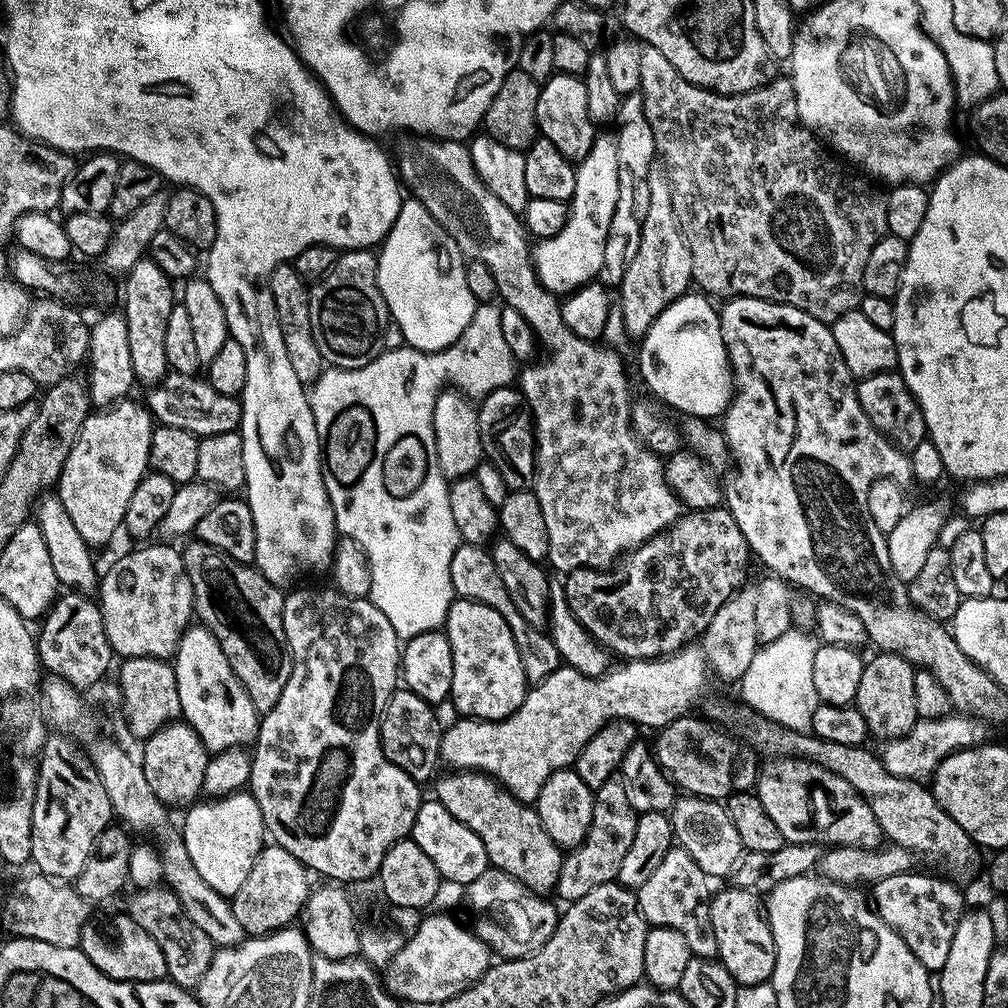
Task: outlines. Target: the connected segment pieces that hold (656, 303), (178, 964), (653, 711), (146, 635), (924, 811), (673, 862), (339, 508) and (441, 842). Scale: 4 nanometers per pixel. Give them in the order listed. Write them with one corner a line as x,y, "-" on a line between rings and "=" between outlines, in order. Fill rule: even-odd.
654,166
650,170
650,207
646,222
642,222
642,243
638,254
630,262
622,282
618,285
618,307
622,310
626,330
633,338
642,338
650,326
679,296
685,295
693,287
692,255
684,241
682,230
674,214
672,185
663,167
=
157,886
143,890
133,891
133,896
128,900
127,915
131,916
146,934
158,942
158,950
162,950
162,958
166,958
167,979
180,988
189,990
199,989
202,978
212,961
214,945
194,922
190,922
190,914
182,908
182,902
167,886
=
696,642
663,658
630,660
621,665
602,676
587,676
561,666
550,678
529,687
522,706
505,720
457,719
457,724
443,729
441,761
452,770
482,772
515,800
534,802
550,774
575,765
582,746
602,726
612,720
632,720
641,729
662,729
693,711
692,703
703,694
710,677
704,649
=
160,542
164,544
148,544
145,548
140,548
137,552
128,552
125,556
120,556
108,569
103,570
99,577
98,587
98,603
100,606
100,613
102,614
102,626
106,626
106,638
110,642
113,653
117,657
127,658
129,656
149,656
150,658
158,658
159,660
168,660
175,657
176,648
180,645
180,636
184,629
189,627
194,620
194,609
196,603
194,602
194,590
190,586
190,578
186,574
186,566
184,565
184,557
181,549
171,548
171,543
=
712,700
708,704
707,719
719,722
729,729
735,730
757,753
767,757
795,756
797,760
810,760
822,765
826,770
838,774
838,778
846,778
850,786
874,810
874,818
878,822
881,833
891,843
902,846
913,857
929,860
937,864
939,871
953,881
968,880
976,872
976,852
978,845
968,837
966,830
938,806
931,787
924,788
919,779
910,776
895,776
884,769
883,759
876,756
868,746
855,744
844,746
842,742
826,742
813,736
811,731
799,732
790,730
770,718
750,714
744,706
735,708
734,705
724,704
720,700
-
737,728
737,729
736,729
-
766,752
766,753
764,753
=
673,846
666,850
666,858
654,870
654,875
636,892
636,901
644,923
653,928
669,928
678,930
682,938
686,938
686,946
692,951
693,957
712,958
716,956
716,943
710,922
710,906
714,895
713,889
708,889
709,877
686,854
686,850
=
496,302
477,303
474,318
470,318
470,326
462,330
462,334
450,346
446,346
437,352
423,352
417,348
403,346
387,350
384,356
373,355
367,364
358,368
335,368
325,370
317,378
314,391
316,397
311,397
312,411
315,412
314,426
320,435
320,451
322,461
319,466
320,473
324,477
326,494
332,507
333,520
336,523
336,531
340,536
350,538
358,542
358,546
366,554
370,566
370,590
368,596
372,604
390,618
390,626
396,628
396,635
400,638
426,634
435,629
438,622
443,621
446,613
440,609
440,600
453,600
454,593
450,582
450,558
454,558
454,550
461,546
461,538
458,534
458,526
454,526
454,517
450,510
450,494
448,493
449,481
444,479
440,468
436,463
430,462
430,446
434,442
434,430
430,427
430,413
434,410
436,393
445,391
446,386
451,386
457,392
463,392
469,398
483,398
494,390
507,388
517,379
518,361
512,355
510,345
506,343
506,337
502,334
502,318
500,317
501,305
=
435,798
425,799
421,803
410,838
415,844
422,846
422,851
429,856
430,862
438,866
441,881
448,883
449,880
452,884
466,886
490,867
482,838
478,838
478,834
474,834
470,826
462,826
462,822
458,822
458,818
454,818
454,814
450,814
450,810
446,810
446,806
442,806

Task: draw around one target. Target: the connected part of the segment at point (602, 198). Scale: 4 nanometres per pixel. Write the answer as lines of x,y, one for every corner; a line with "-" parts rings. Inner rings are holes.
597,135
586,158
575,165
574,194
568,210
568,221
550,238
532,248
532,263
546,290
557,294
575,292
589,283
588,256
599,258
606,254
606,234
610,234
610,218
618,206
618,154
611,135

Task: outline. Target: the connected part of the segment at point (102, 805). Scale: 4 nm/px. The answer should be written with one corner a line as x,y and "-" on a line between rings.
49,735
36,770
31,859
31,863
36,864
35,871
61,882
75,881
82,866
86,866
92,857
92,849
96,847
102,830
109,827
113,820
106,786
102,786
87,755
69,737

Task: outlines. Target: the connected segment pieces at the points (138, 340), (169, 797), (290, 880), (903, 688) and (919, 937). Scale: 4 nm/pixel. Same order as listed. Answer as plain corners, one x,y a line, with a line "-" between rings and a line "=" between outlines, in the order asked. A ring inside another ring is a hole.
141,258
123,277
124,308
122,315
126,322
126,339
130,342
130,363
134,366
137,381
144,386
151,386
169,372
166,362
166,348
163,341
166,338
166,318
174,303
172,288
174,281
153,260
=
183,719
173,720
171,724
162,726
149,740
143,741
144,756
142,763
146,782
150,790
154,790
154,798
158,798
169,810
187,809
201,799
202,778
206,778
206,762
210,753
202,740
=
275,842
265,843
260,849
258,858
254,858
254,866
250,866
250,875
242,881
238,894
231,896
234,918
238,918
245,937
265,936
267,932
277,932
279,928
287,928
292,920
304,911
304,903
308,901
310,883
309,869
290,850
278,846
=
877,651
876,656
868,656
862,678
858,681
858,694
854,706
866,718
866,726
873,737
877,736
880,742
897,740
899,736
905,736
916,725
917,715
914,706
914,674
917,669
906,658
902,658
893,652
=
919,870
893,874
870,888
871,899
882,922
886,922
886,926
910,946
910,954
914,954
930,974
938,974
942,966
946,966
950,942
954,942
954,930
958,930
958,922
966,911
964,896
956,889
959,887
943,875
935,875
927,876

